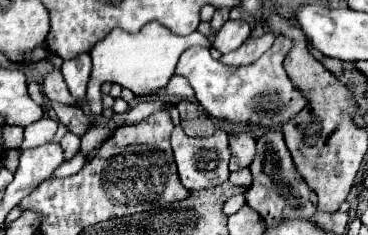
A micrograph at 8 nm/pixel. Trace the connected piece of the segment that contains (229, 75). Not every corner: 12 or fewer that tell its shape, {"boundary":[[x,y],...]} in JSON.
{"boundary":[[291,40],[249,66],[187,48],[175,74],[217,118],[279,128],[305,108]]}

